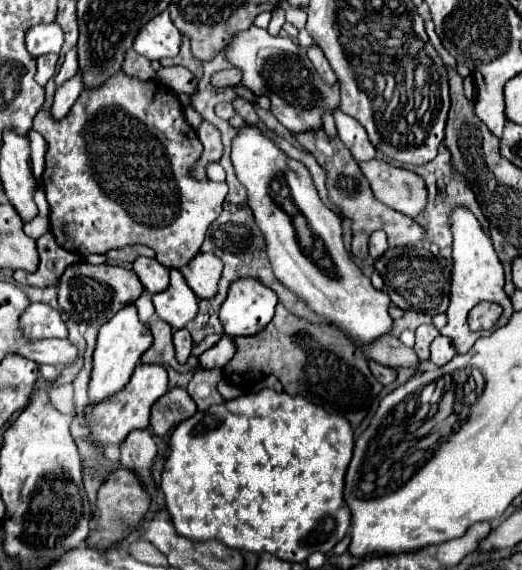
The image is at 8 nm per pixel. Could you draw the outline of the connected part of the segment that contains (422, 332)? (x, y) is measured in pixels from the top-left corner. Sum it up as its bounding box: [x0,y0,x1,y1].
[414,326,440,360]

